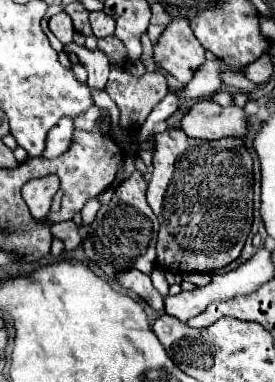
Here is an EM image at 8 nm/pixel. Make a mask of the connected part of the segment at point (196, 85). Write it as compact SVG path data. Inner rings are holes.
M206 60L206 64L194 74L194 78L188 82L186 90L182 92L176 92L178 98L190 98L190 100L200 100L200 98L206 98L206 96L212 96L216 94L220 88L222 88L222 80L220 80L220 70L226 68L230 70L224 60Z

